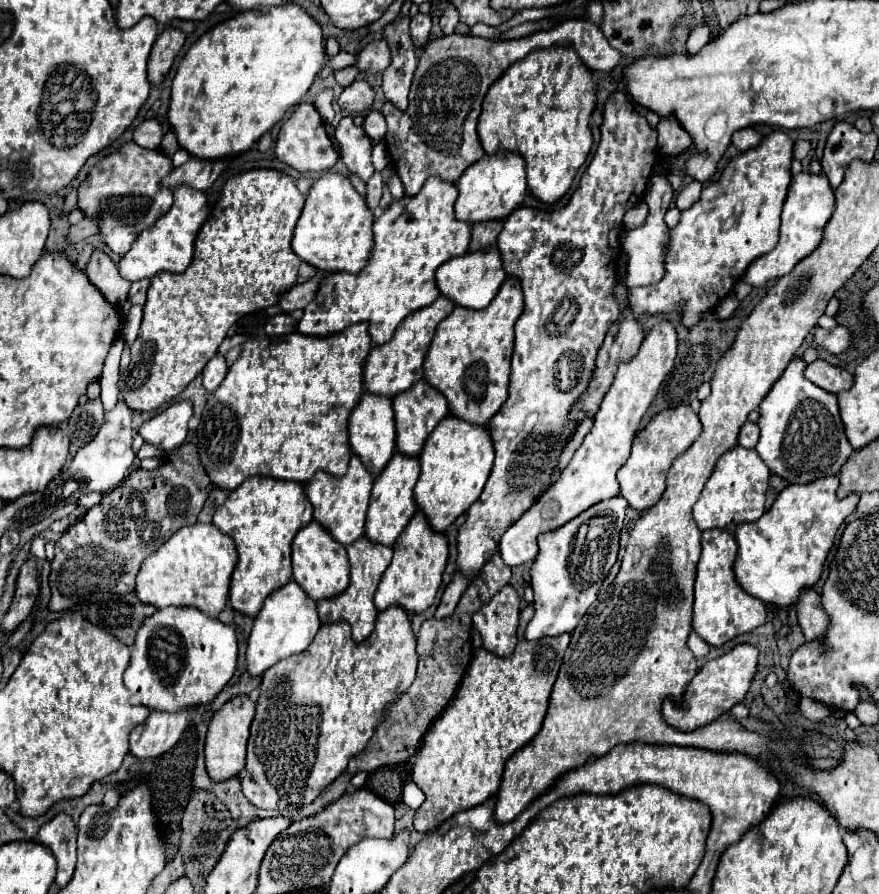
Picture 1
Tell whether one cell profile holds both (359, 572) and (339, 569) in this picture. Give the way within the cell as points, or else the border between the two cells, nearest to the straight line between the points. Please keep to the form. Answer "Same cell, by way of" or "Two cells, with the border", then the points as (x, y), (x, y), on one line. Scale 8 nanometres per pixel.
Two cells, with the border (317, 602), (337, 597), (350, 584), (350, 562), (346, 547)

